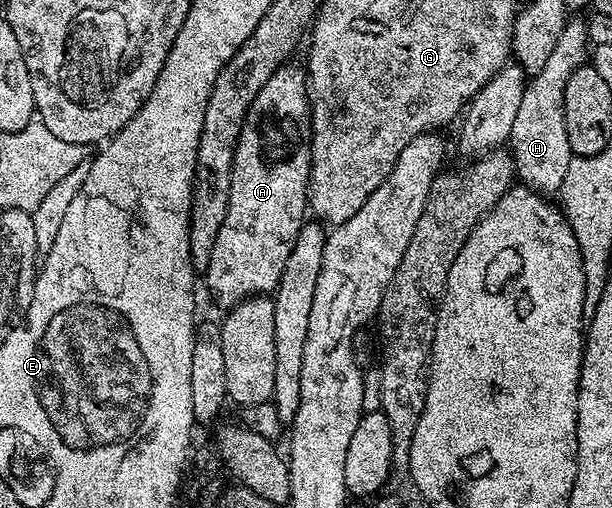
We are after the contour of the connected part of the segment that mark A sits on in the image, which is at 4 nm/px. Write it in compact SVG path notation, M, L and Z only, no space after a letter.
M294 65L280 67L259 89L255 101L247 109L247 117L243 121L243 129L239 133L239 141L235 145L235 157L233 158L233 176L231 177L231 197L229 198L229 212L227 217L223 217L223 225L219 225L219 233L215 237L215 249L211 249L211 261L203 273L203 279L209 286L209 291L213 294L213 299L222 309L234 307L237 303L242 303L244 299L251 299L254 295L269 295L276 292L281 278L283 277L284 266L287 265L287 257L291 254L291 249L295 249L295 241L299 236L300 229L307 222L307 208L309 206L309 174L313 164L313 124L311 122L311 108L307 102L307 75Z

